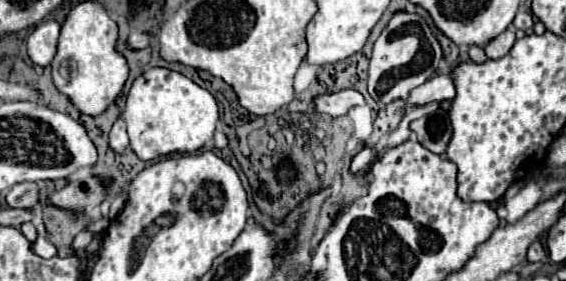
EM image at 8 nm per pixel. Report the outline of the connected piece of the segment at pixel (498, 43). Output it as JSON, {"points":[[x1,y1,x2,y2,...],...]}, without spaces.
{"points":[[507,29,505,33,501,33,499,37,495,37,485,47,485,53,487,53,489,59,499,59,499,57,503,57,503,55,507,55,511,51,513,43,515,43,515,33,513,33,513,29]]}

